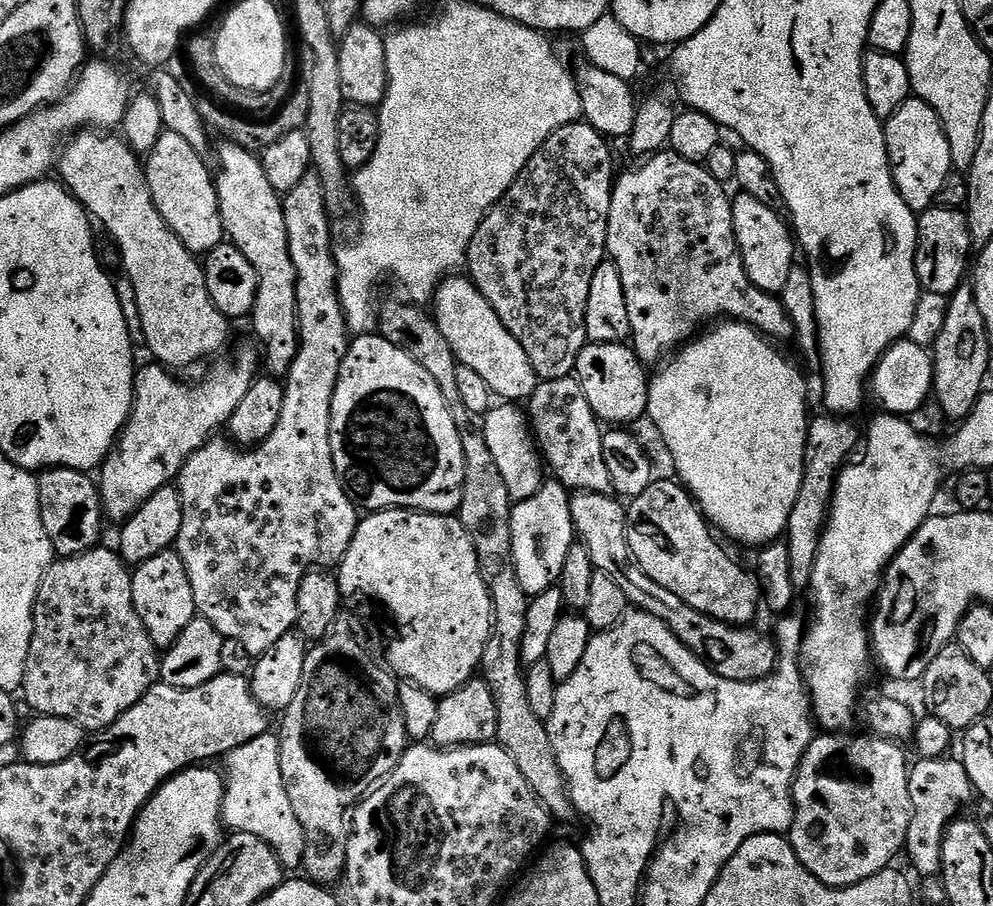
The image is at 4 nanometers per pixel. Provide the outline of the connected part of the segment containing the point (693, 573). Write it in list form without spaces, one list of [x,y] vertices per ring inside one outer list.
[[[653,479],[652,485],[627,505],[628,549],[632,551],[633,560],[651,580],[658,582],[658,586],[670,590],[670,594],[678,594],[678,598],[682,598],[686,606],[723,624],[751,625],[755,621],[752,619],[755,618],[756,611],[761,611],[762,608],[762,593],[757,577],[753,573],[751,576],[746,569],[739,568],[728,557],[727,550],[718,541],[712,540],[713,529],[696,501],[683,484],[672,480]]]

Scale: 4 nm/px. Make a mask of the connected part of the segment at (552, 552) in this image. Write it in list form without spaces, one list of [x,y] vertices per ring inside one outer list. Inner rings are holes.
[[[557,479],[545,482],[532,498],[512,505],[510,538],[514,570],[518,570],[518,582],[529,597],[557,587],[566,561],[566,554],[577,539],[572,524],[572,496]]]

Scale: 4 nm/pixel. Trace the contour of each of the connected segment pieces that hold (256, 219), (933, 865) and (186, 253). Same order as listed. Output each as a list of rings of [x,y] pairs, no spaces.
[[[226,139],[219,143],[214,148],[214,156],[216,152],[216,160],[220,163],[214,168],[214,179],[224,234],[231,244],[242,250],[250,266],[254,266],[254,274],[258,274],[258,294],[254,298],[250,323],[260,339],[262,364],[267,375],[284,378],[300,349],[300,327],[296,271],[290,258],[290,242],[286,238],[282,196],[270,186],[263,159],[257,153],[242,150],[242,146]]]
[[[947,755],[939,756],[937,760],[917,759],[908,770],[908,785],[910,786],[910,802],[912,817],[910,830],[906,830],[906,857],[916,867],[916,872],[925,878],[940,876],[942,866],[942,842],[944,835],[953,820],[971,800],[974,800],[972,783],[966,774],[966,766],[959,758],[948,760]]]
[[[81,130],[65,143],[58,161],[59,172],[64,187],[83,206],[89,217],[108,231],[109,238],[120,251],[120,260],[124,263],[123,275],[134,286],[134,298],[138,298],[144,344],[152,351],[151,359],[169,370],[177,370],[188,368],[207,356],[219,357],[219,352],[228,344],[230,321],[220,313],[218,306],[214,306],[210,290],[206,290],[206,274],[197,253],[190,251],[178,234],[166,226],[162,214],[158,214],[141,157],[119,135],[105,134],[100,130]]]

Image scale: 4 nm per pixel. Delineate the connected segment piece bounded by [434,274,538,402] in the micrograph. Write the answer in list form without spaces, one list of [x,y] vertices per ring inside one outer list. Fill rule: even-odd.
[[[449,275],[436,290],[435,304],[436,325],[438,330],[442,330],[442,338],[450,342],[457,365],[470,366],[470,370],[475,370],[486,386],[490,386],[493,397],[504,402],[528,402],[538,383],[534,366],[530,366],[526,350],[522,350],[518,338],[514,338],[514,334],[502,326],[502,318],[494,314],[494,306],[486,302],[478,286],[474,286],[467,275]]]

